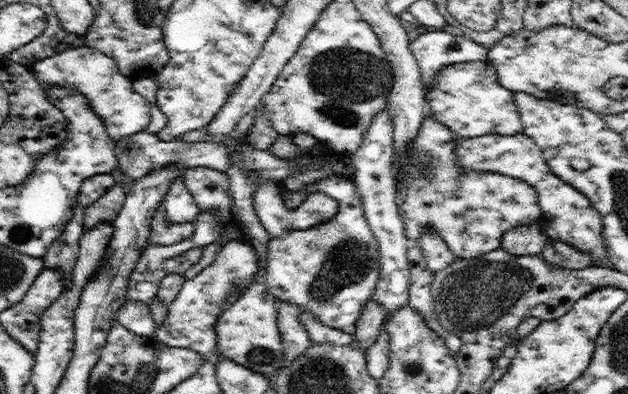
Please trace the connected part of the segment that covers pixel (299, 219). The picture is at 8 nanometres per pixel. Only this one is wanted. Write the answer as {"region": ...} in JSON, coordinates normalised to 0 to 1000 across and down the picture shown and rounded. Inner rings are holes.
{"region":[[[416,452],[406,487],[403,487],[403,525],[406,525],[406,543],[412,563],[419,566],[419,576],[425,581],[430,607],[444,607],[460,586],[492,586],[505,576],[505,571],[527,558],[537,541],[540,520],[533,505],[518,495],[516,490],[505,487],[490,497],[487,510],[476,525],[462,536],[454,513],[451,513],[452,472],[444,457],[432,457],[432,452]]]}

